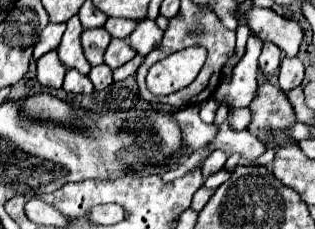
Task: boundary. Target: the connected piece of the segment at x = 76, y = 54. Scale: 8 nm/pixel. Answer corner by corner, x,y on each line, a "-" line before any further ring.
73,16
73,18
67,22
67,30
65,30
65,34
63,34
63,40
61,40
61,44
59,44
57,54
59,54
59,60
63,62
65,68
69,68
69,70
73,68
73,70
77,70
77,72
81,72
81,74
89,74
91,66
87,64
87,60
85,60
85,56
83,56
81,32
83,32
83,28
81,28
81,24
79,24
79,18

